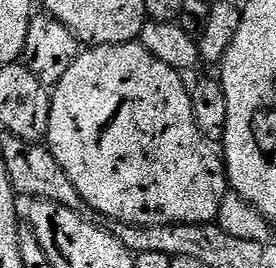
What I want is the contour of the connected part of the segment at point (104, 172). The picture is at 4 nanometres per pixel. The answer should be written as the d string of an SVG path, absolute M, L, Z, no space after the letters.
M141 42L99 44L79 51L76 62L68 66L68 74L64 74L64 78L60 78L60 82L53 85L50 97L50 121L45 143L56 158L56 162L60 162L64 174L68 174L72 186L76 186L82 203L87 209L95 208L100 215L106 216L107 221L119 220L121 224L160 226L161 224L209 224L217 221L220 206L228 194L226 166L215 145L204 139L196 126L196 118L192 114L190 88L182 81L182 76L183 73L179 69L173 68L171 64L160 62L160 58L153 56Z

